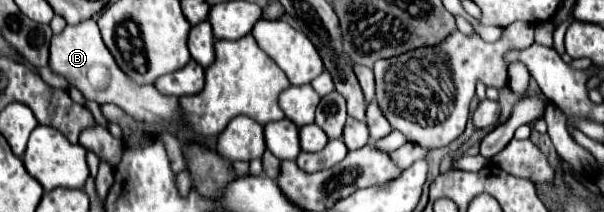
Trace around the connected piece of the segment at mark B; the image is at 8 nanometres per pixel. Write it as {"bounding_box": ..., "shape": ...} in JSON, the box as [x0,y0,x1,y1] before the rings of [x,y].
{"bounding_box":[48,19,180,129],"shape":[[[94,19],[82,21],[74,27],[68,25],[60,35],[52,37],[48,65],[56,75],[66,77],[66,81],[74,85],[88,101],[96,101],[98,105],[112,103],[140,121],[166,123],[166,127],[170,127],[172,123],[172,129],[174,123],[180,119],[180,107],[176,97],[164,97],[156,91],[154,85],[136,85],[132,79],[126,77],[124,71],[118,69],[114,57],[110,55],[100,37],[100,29]]]}

